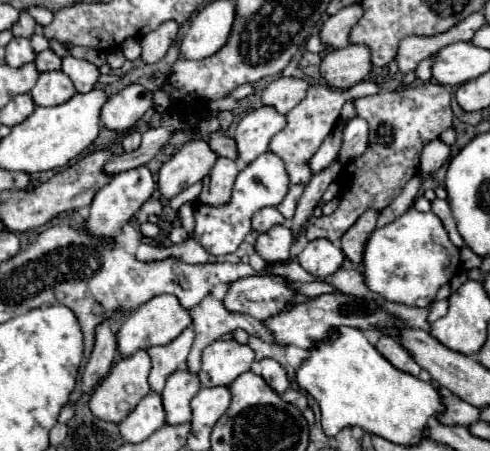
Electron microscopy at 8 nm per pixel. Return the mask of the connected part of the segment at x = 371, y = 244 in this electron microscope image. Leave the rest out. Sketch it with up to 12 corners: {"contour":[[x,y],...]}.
{"contour":[[409,207],[373,229],[369,291],[429,307],[457,269],[441,219]]}

